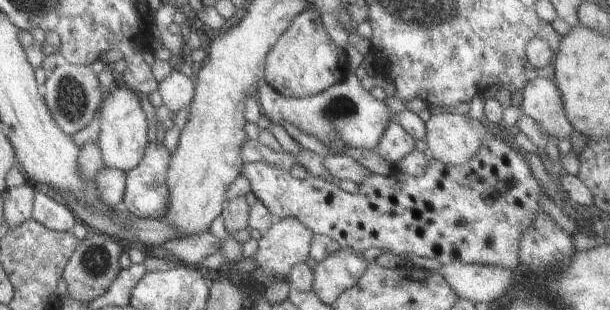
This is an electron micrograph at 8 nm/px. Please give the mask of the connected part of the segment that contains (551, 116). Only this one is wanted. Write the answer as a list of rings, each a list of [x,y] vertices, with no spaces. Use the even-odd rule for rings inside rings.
[[[530,79],[518,94],[521,113],[537,121],[549,134],[547,143],[557,143],[557,136],[569,135],[572,127],[565,117],[562,95],[553,80]]]

